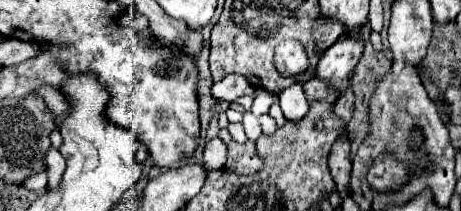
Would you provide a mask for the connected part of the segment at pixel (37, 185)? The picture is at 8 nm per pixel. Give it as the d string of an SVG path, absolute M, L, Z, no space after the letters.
M42 171L40 175L30 175L30 179L24 179L20 185L26 189L34 189L34 191L46 189L46 171Z

